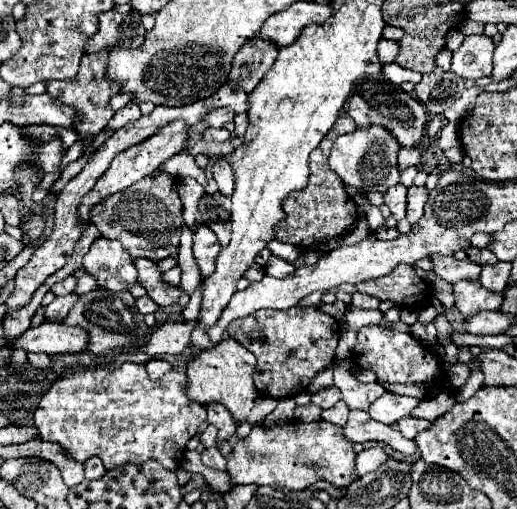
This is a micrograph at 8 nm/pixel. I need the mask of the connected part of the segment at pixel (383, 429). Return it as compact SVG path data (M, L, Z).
M350 411L348 423L344 425L344 435L352 443L382 441L404 457L412 457L416 453L416 445L412 439L406 439L398 429L392 429L390 425L374 421L366 411Z

